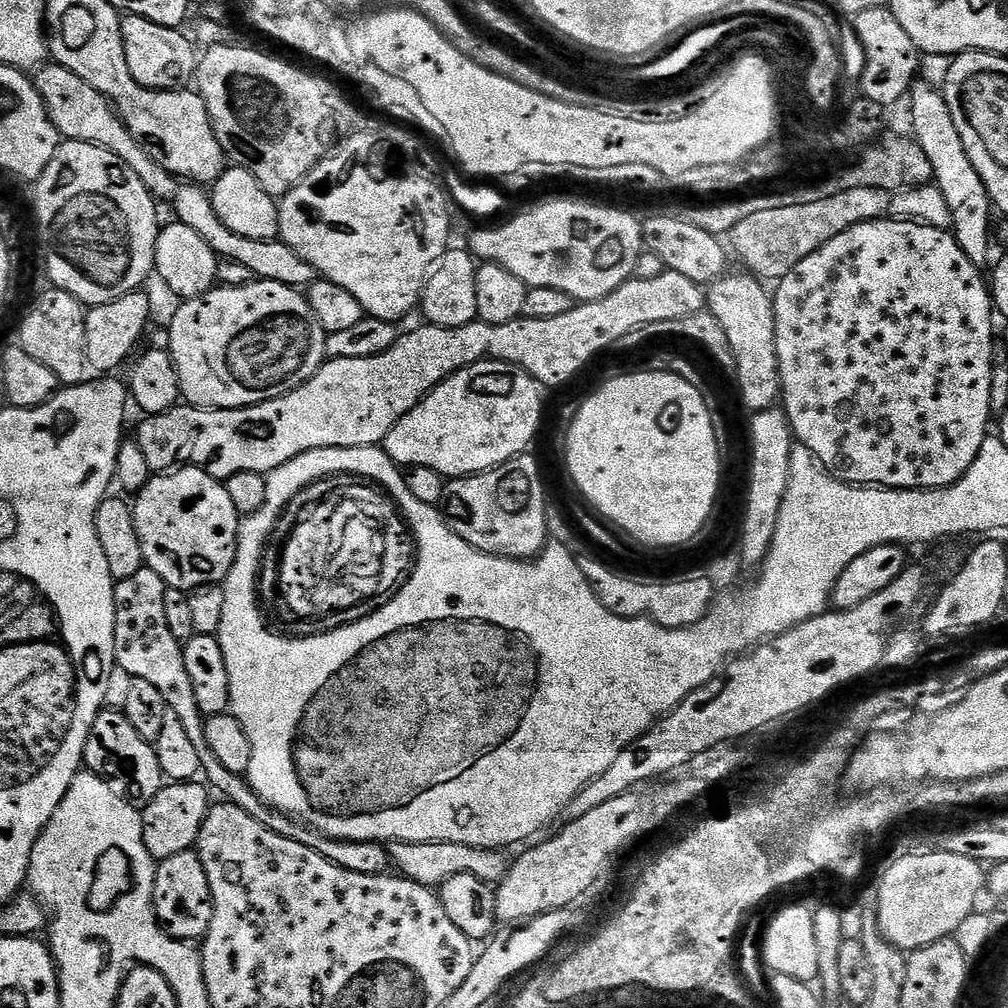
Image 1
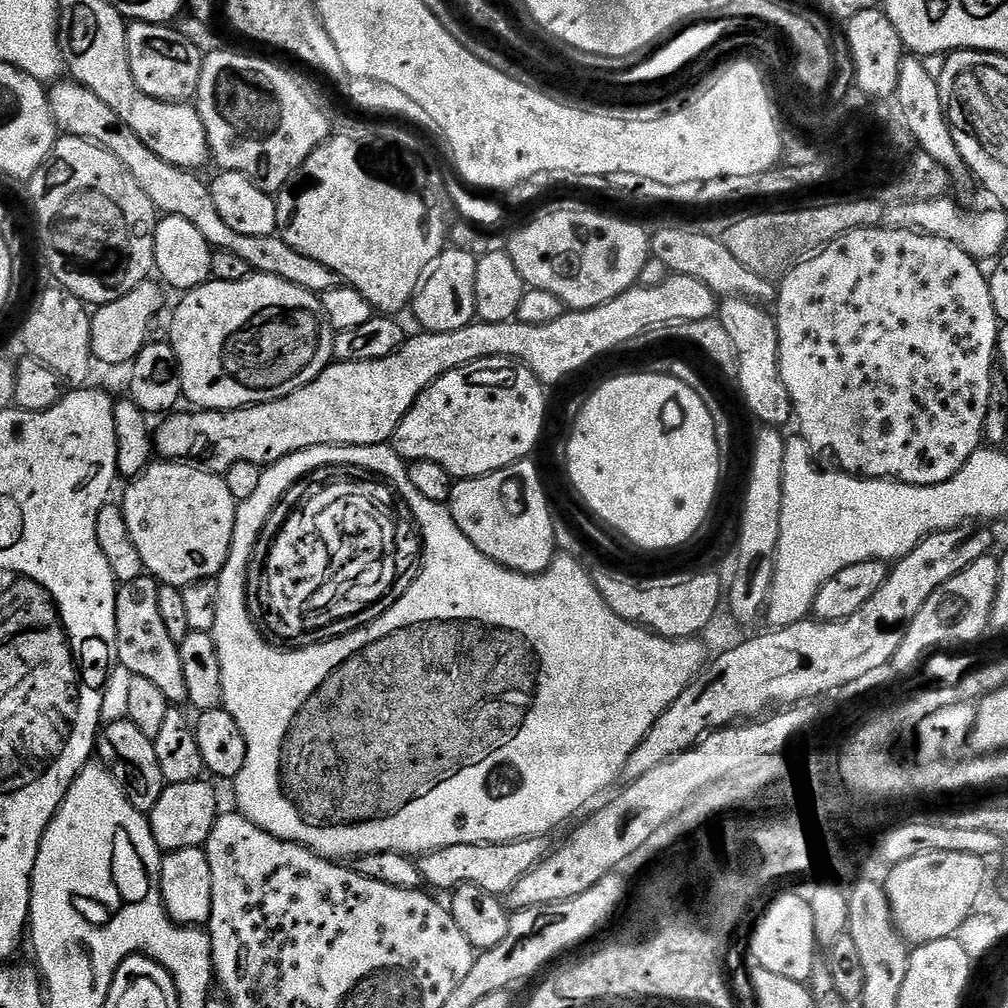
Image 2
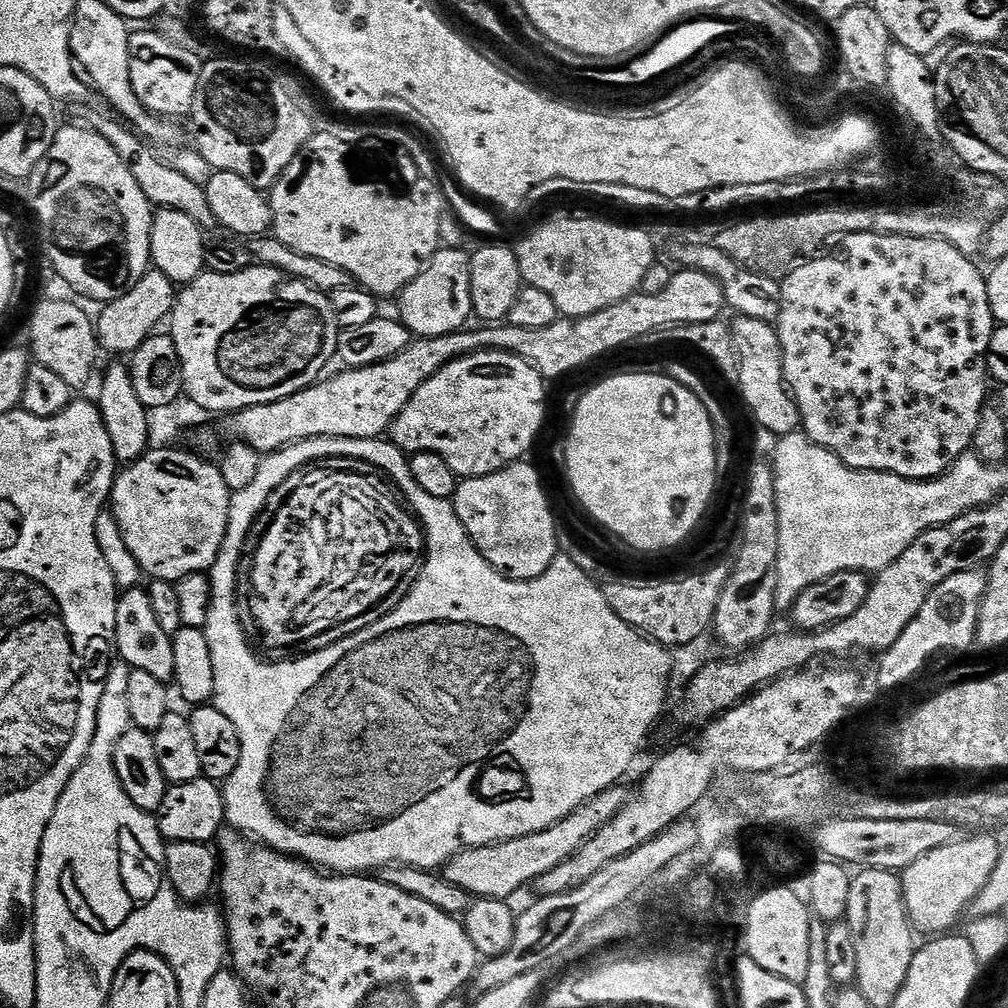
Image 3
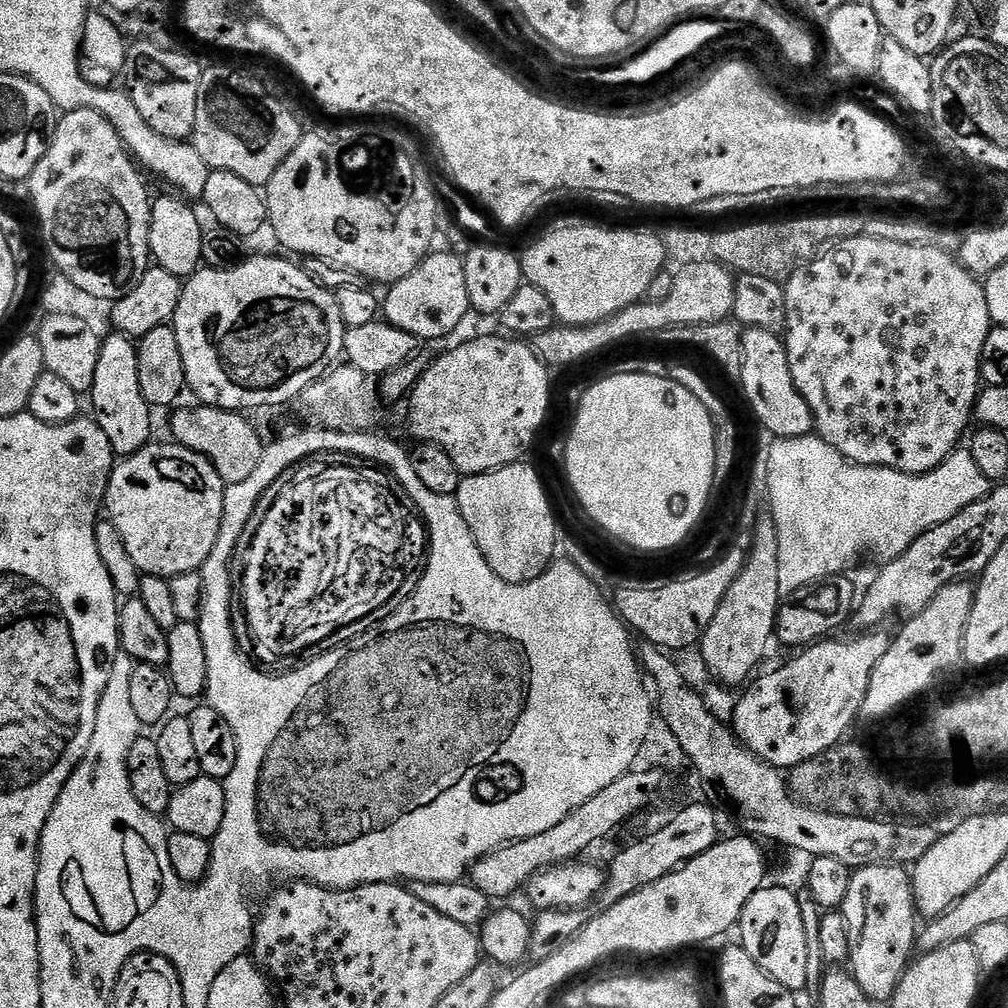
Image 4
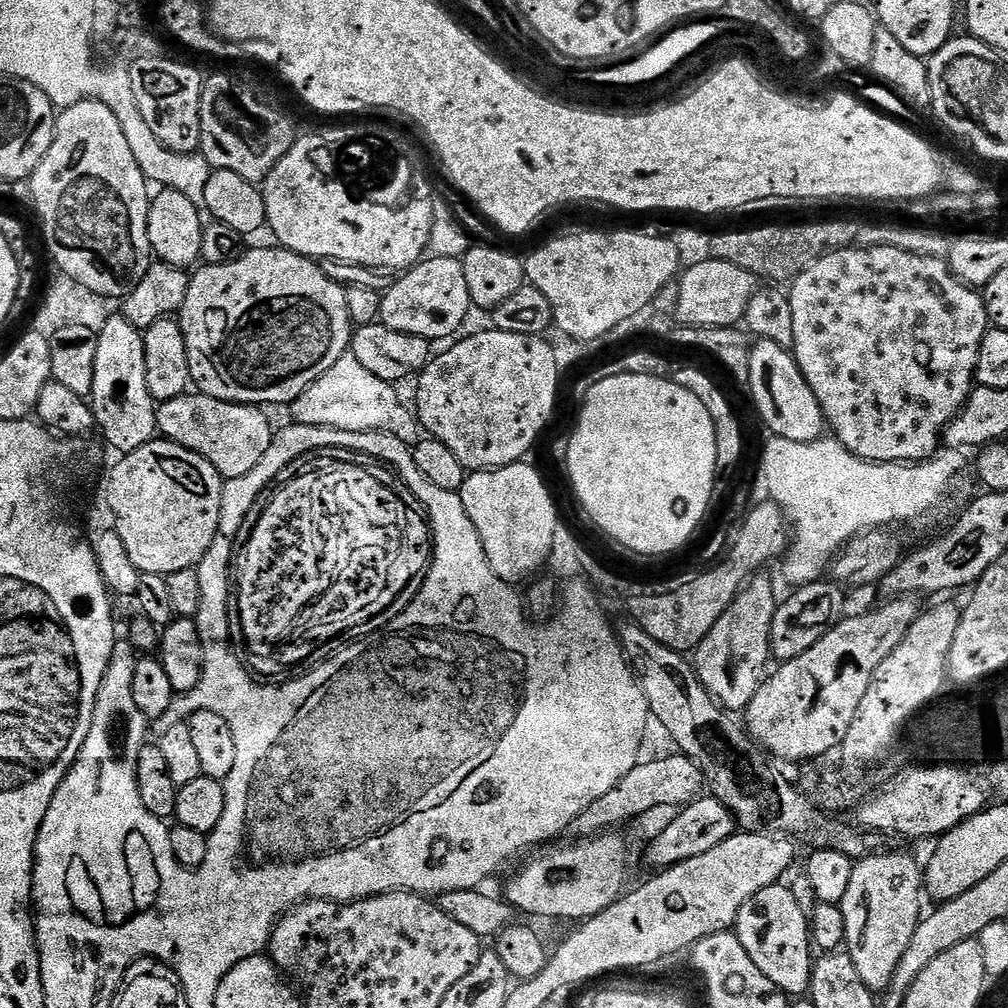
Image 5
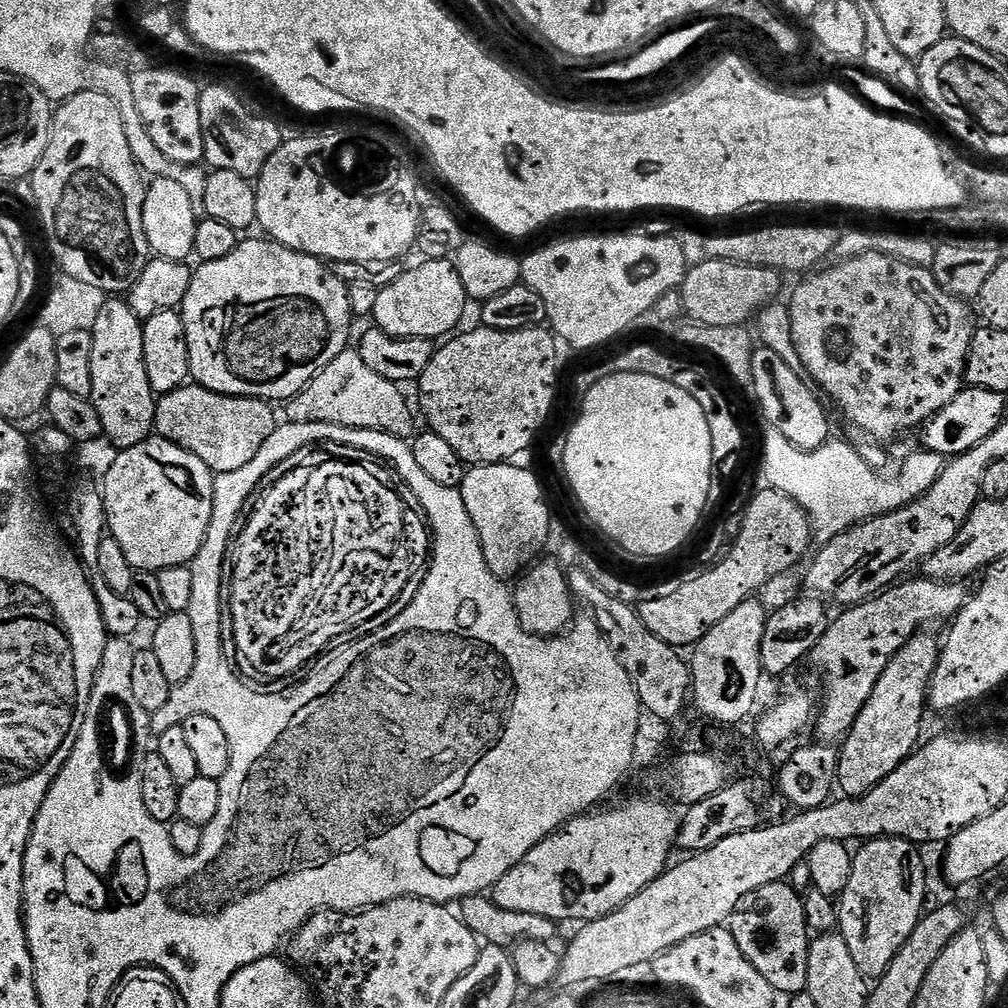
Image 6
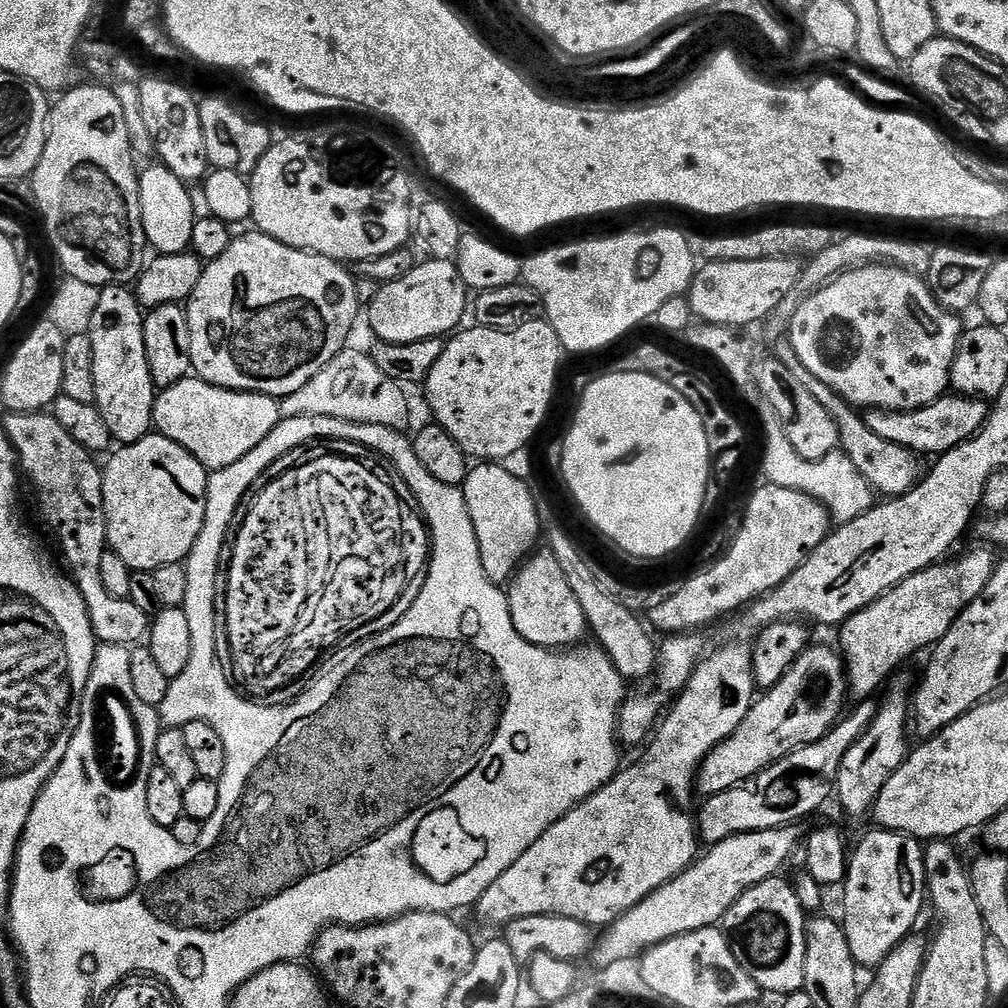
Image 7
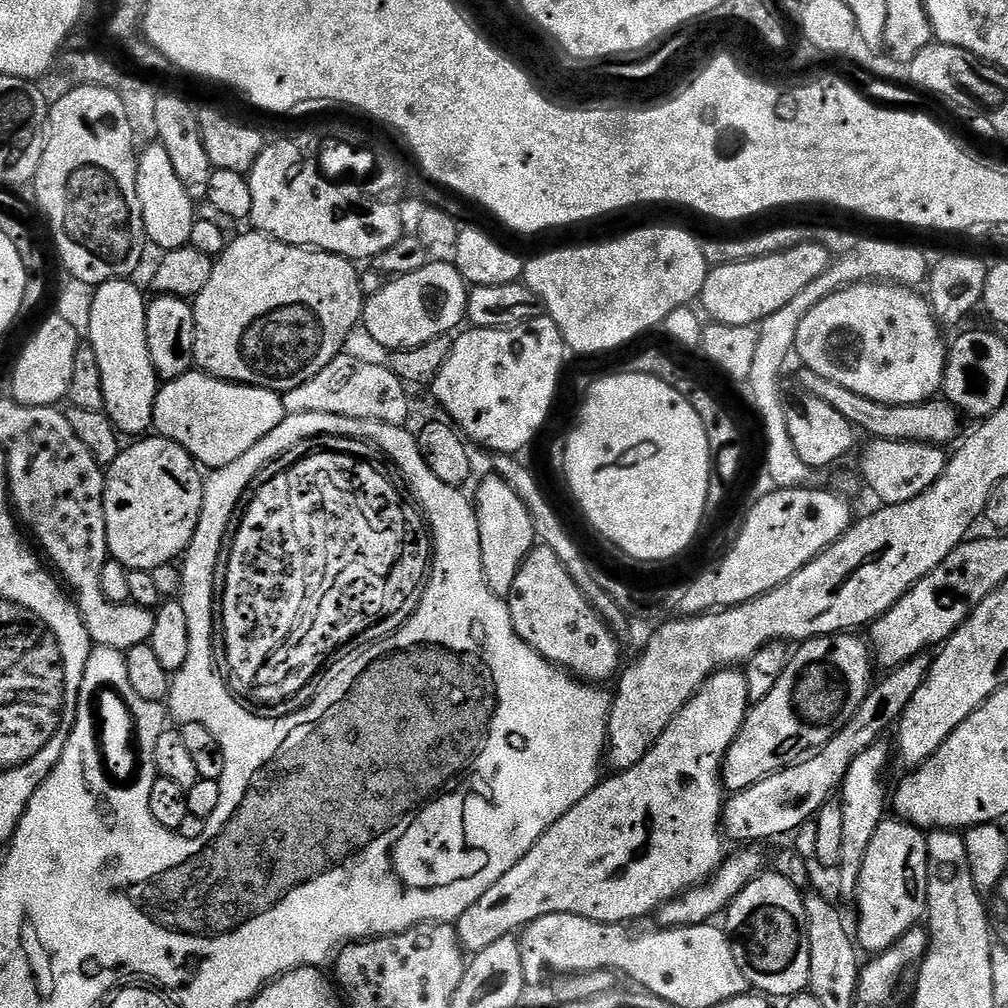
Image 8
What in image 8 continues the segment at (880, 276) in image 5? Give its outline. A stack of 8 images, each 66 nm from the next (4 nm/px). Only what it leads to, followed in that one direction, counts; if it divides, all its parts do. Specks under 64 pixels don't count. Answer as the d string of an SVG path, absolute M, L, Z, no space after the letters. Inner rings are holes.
M865 282L862 284L850 284L840 292L830 294L818 306L814 306L802 318L802 326L798 326L798 338L794 349L795 355L804 359L803 367L809 372L822 374L822 378L830 378L830 382L838 382L838 386L846 386L846 390L854 390L854 394L862 394L874 402L883 404L922 404L931 400L941 391L944 383L944 362L946 359L946 340L942 333L942 325L936 320L929 301L919 291L911 288L902 288L899 284L885 284L883 282Z

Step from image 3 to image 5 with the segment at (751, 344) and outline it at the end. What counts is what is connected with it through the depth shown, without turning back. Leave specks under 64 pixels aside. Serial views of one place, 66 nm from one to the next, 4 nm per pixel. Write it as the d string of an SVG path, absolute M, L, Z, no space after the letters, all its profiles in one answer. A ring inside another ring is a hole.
M757 339L750 354L750 378L756 391L755 402L761 414L763 427L772 436L781 436L790 442L814 442L826 432L824 411L814 398L814 390L806 382L795 355L778 342Z

